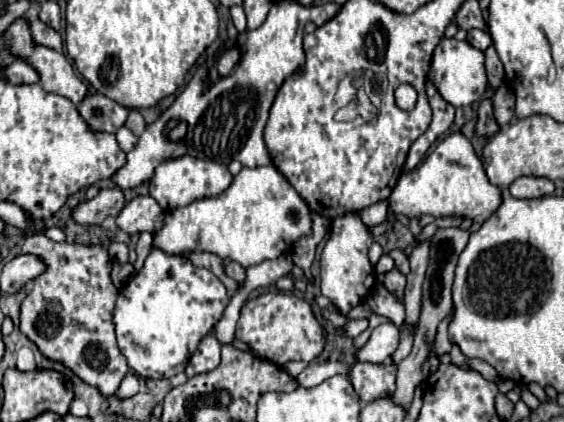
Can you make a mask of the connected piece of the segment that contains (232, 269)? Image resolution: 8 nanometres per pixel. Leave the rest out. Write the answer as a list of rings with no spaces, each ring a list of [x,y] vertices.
[[[226,260],[224,266],[226,266],[226,274],[228,274],[230,278],[234,278],[234,280],[238,282],[238,286],[244,286],[244,278],[246,278],[244,268],[242,268],[238,262],[232,262],[232,260]]]

